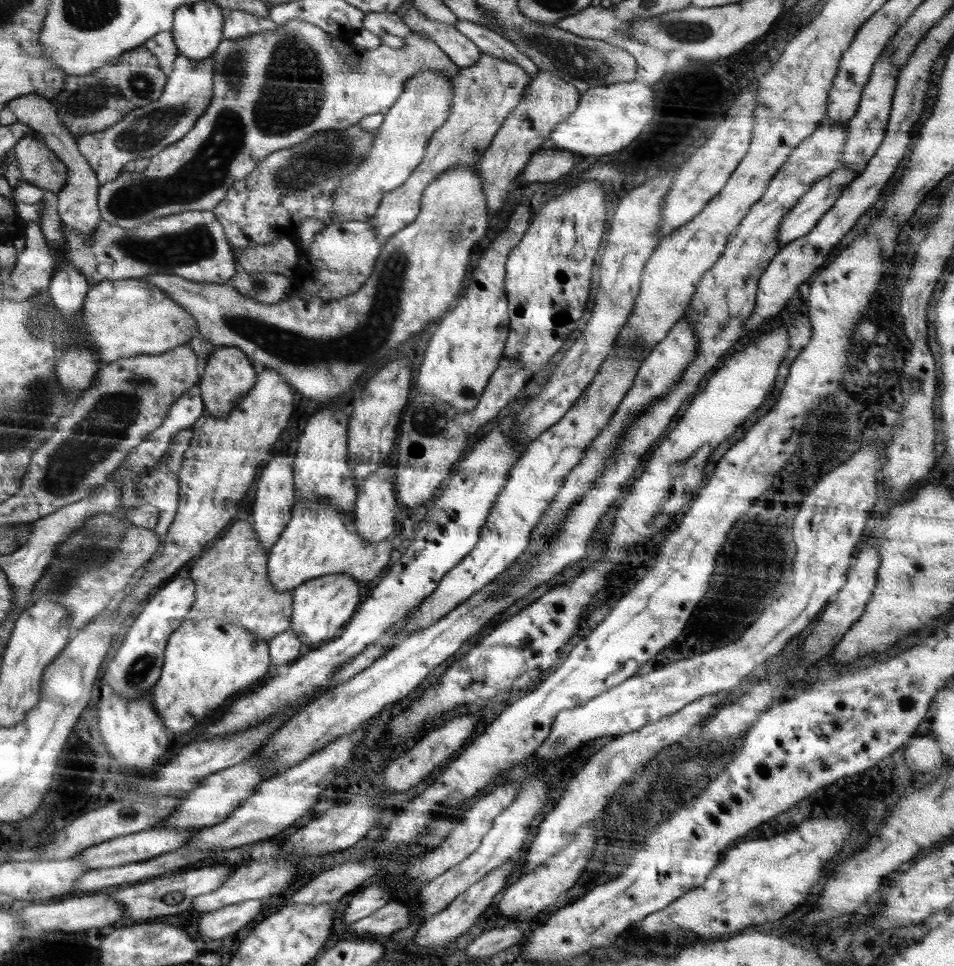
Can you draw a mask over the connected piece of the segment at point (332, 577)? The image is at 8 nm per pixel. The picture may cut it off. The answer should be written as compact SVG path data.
M326 574L314 580L300 584L292 591L292 615L290 627L292 633L304 646L314 649L338 636L350 618L356 613L356 605L360 598L360 587L346 574Z

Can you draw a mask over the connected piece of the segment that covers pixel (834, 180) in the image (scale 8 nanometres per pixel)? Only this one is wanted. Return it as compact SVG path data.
M840 168L830 172L829 175L818 179L797 204L782 217L778 227L778 244L783 247L790 241L803 237L820 217L830 211L843 188L852 182L858 174L850 168Z

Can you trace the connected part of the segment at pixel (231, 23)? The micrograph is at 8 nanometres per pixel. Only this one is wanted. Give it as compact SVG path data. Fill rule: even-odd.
M232 11L223 22L223 38L226 40L241 39L244 36L272 32L277 24L269 17L250 14L250 12Z

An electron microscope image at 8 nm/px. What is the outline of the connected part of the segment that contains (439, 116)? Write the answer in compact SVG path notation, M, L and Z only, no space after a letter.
M432 70L418 72L416 76L406 80L402 94L398 96L390 110L387 110L382 125L374 132L375 140L371 144L365 160L357 167L355 172L352 172L340 183L337 190L334 190L332 197L334 207L332 223L350 220L358 220L365 223L370 217L374 216L383 196L406 182L406 179L418 167L418 164L422 163L430 138L434 135L434 132L438 131L438 128L442 127L446 117L448 117L448 113L450 113L452 95L454 95L450 83L452 83L452 78L442 76L438 72L432 72Z

